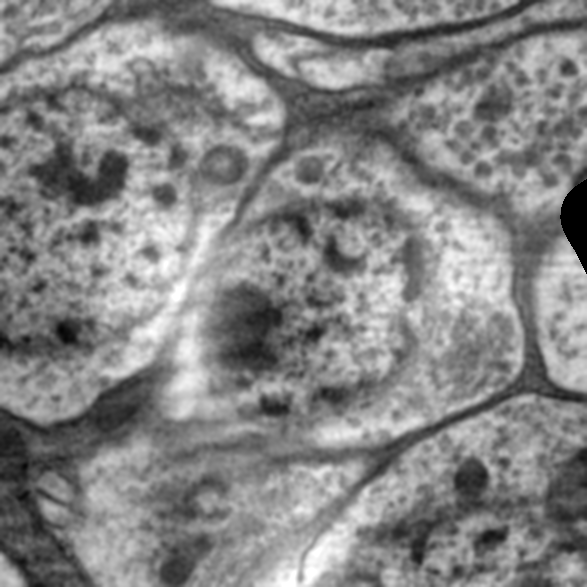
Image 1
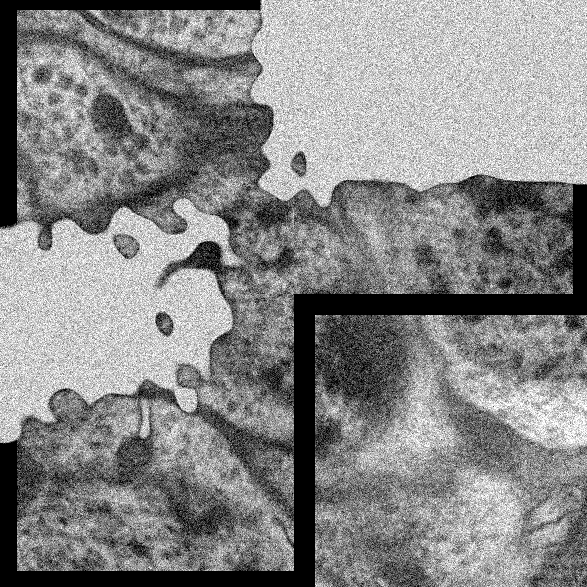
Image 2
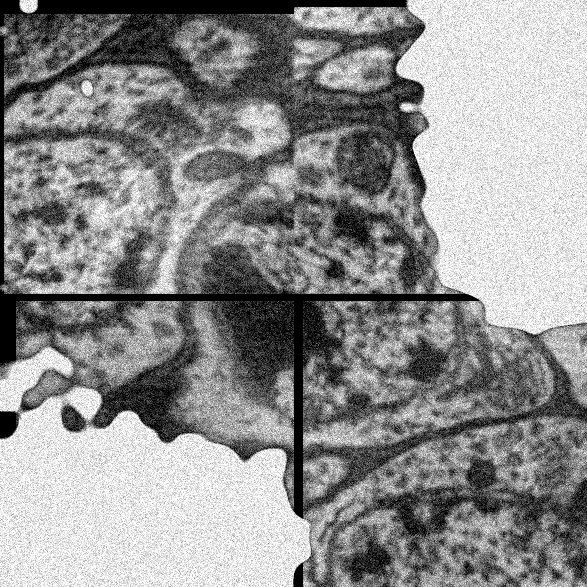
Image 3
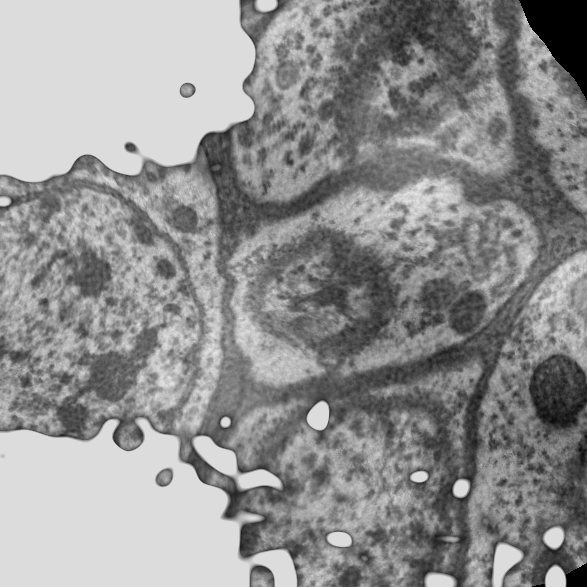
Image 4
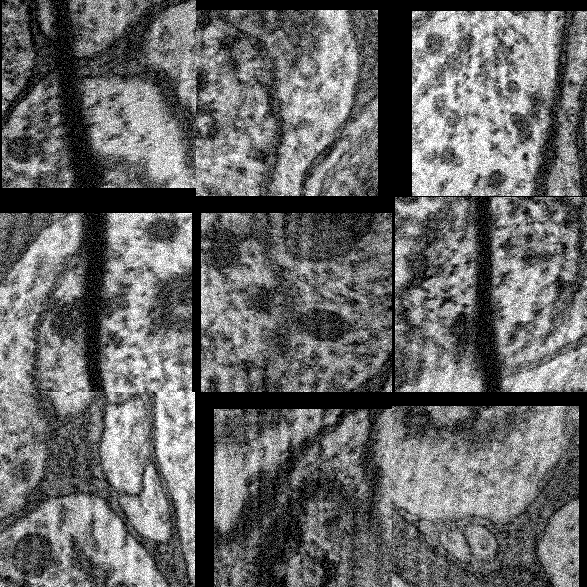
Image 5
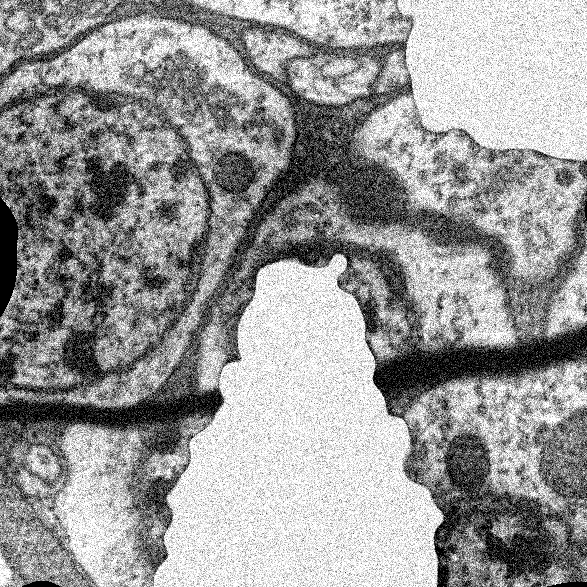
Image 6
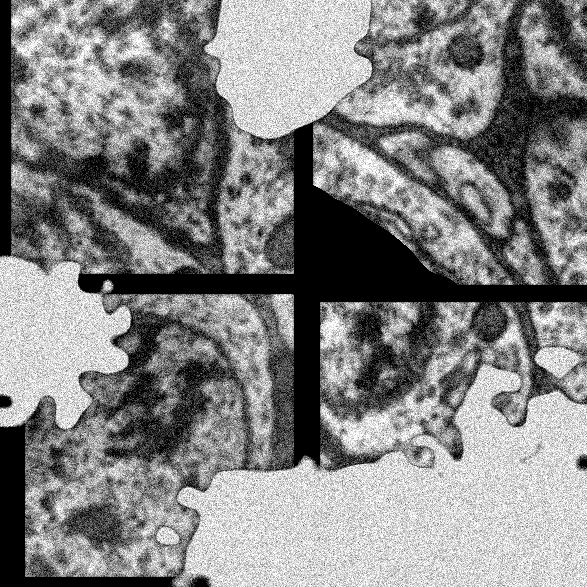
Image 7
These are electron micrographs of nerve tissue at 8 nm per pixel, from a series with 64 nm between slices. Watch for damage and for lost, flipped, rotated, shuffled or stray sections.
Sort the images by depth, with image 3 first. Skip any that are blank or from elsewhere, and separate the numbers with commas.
3, 2, 1, 5, 6, 7, 4

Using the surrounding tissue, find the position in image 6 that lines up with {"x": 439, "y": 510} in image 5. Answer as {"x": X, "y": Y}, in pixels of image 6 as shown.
{"x": 76, "y": 510}

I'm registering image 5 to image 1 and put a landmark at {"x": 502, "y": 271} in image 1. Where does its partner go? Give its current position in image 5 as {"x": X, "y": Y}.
{"x": 101, "y": 85}

